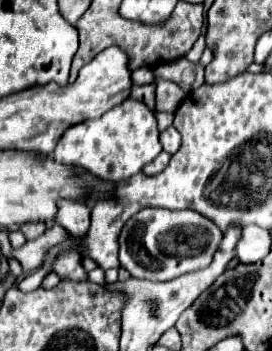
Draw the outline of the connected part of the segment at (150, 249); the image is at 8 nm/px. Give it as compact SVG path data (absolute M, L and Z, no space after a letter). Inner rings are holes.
M141 209L125 223L125 229L121 229L119 233L119 265L127 269L135 279L163 283L189 271L207 267L219 243L221 231L217 229L217 225L197 211Z

